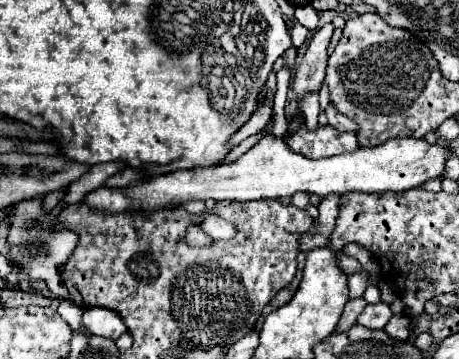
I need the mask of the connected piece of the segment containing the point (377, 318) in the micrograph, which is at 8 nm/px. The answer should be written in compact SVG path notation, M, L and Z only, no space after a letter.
M377 302L377 304L369 304L365 306L365 310L361 312L361 316L357 318L357 324L369 328L369 330L381 330L389 318L391 318L391 308L383 302Z

